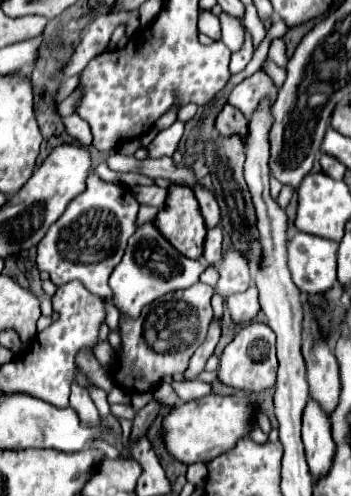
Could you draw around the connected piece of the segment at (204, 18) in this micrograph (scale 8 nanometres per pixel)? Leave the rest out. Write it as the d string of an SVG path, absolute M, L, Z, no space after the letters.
M210 11L200 13L198 17L198 31L212 37L214 41L220 41L220 21L216 15L212 15Z

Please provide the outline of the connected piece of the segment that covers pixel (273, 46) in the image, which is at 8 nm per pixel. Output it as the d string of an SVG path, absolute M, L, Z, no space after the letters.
M273 39L269 46L268 57L278 65L278 67L286 67L288 65L288 57L286 57L286 47L282 45L284 41Z

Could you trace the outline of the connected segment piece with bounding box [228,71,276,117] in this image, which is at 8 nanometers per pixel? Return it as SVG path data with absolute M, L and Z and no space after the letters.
M256 71L254 75L246 77L240 85L236 85L228 97L228 103L240 109L246 117L250 117L256 109L256 105L264 99L270 97L270 101L276 99L276 87L272 79L264 71Z

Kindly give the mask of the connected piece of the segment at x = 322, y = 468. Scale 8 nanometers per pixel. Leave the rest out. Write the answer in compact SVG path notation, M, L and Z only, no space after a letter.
M306 403L302 415L302 441L306 447L306 461L314 479L324 475L332 463L334 441L330 433L330 417L324 415L320 403Z

